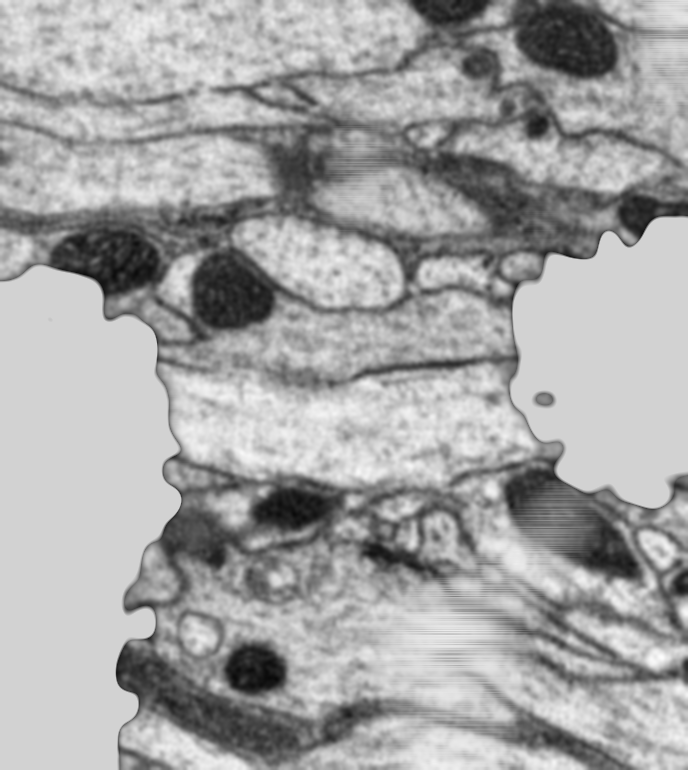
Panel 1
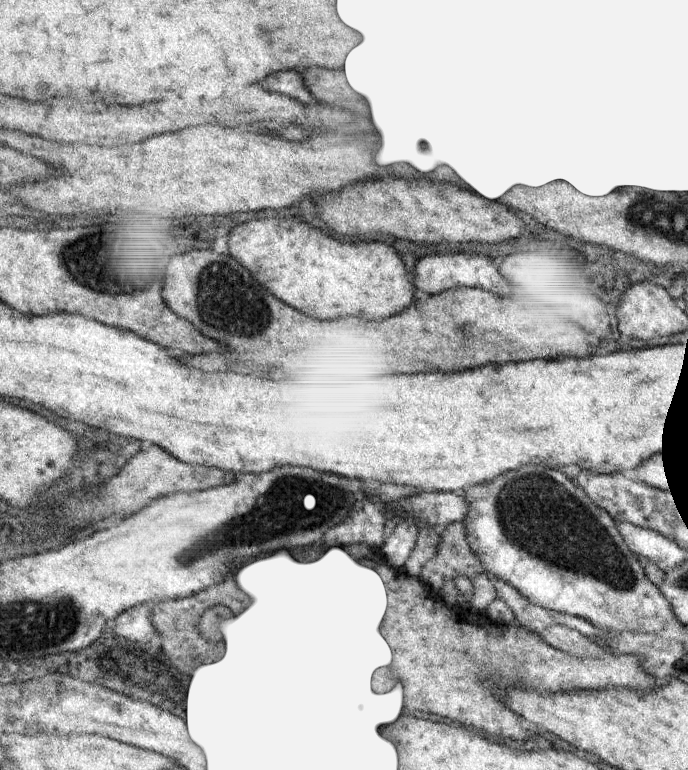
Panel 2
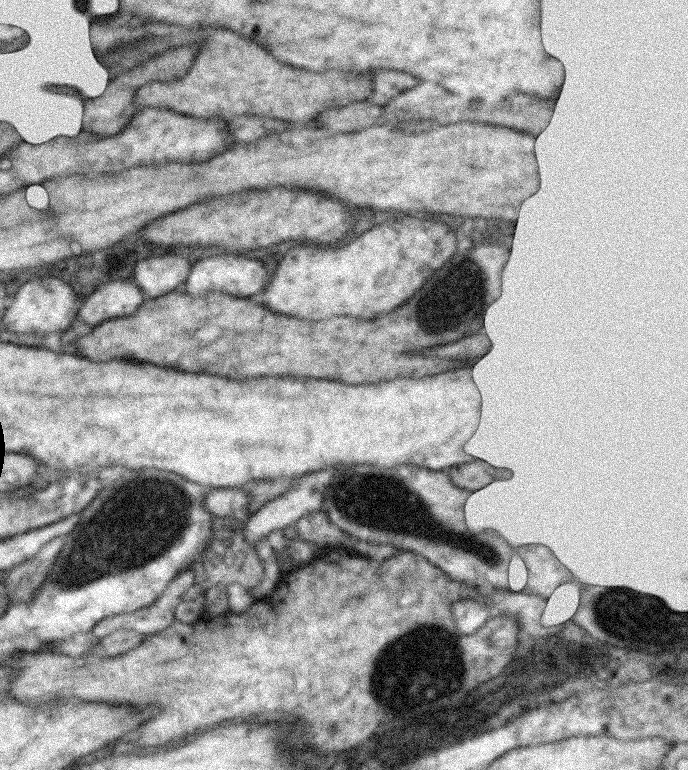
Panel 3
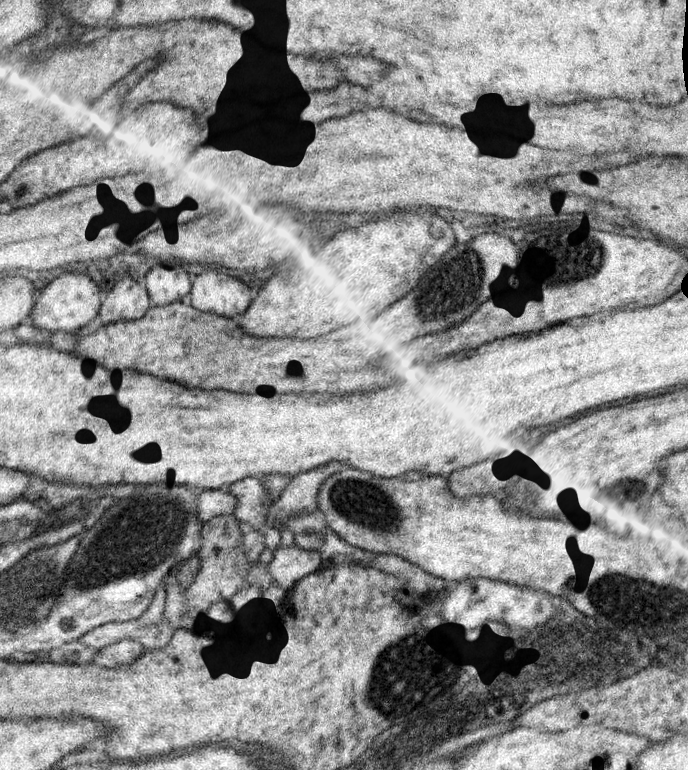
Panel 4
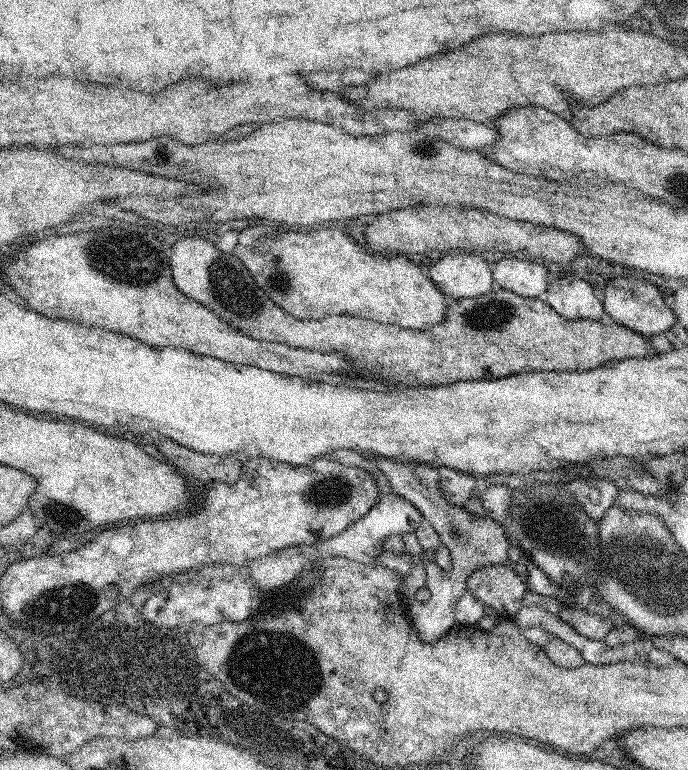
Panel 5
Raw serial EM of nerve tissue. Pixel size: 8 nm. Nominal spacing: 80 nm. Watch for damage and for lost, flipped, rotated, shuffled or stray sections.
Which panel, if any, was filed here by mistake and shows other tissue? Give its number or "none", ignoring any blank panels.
none

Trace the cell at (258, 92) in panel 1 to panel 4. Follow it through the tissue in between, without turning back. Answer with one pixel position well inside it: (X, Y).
(364, 72)

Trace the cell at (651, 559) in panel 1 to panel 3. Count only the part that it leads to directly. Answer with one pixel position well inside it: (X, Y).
(19, 549)

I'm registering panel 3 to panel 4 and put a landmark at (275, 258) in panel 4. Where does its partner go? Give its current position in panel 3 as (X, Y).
(284, 242)

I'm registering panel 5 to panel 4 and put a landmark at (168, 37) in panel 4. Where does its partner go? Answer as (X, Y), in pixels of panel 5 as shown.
(512, 45)

